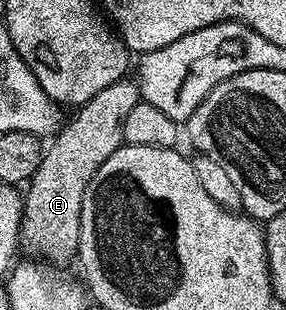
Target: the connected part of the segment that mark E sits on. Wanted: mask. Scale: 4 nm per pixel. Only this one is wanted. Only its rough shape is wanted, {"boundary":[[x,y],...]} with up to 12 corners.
{"boundary":[[131,78],[65,122],[26,184],[23,250],[77,258],[82,201],[141,103]]}

